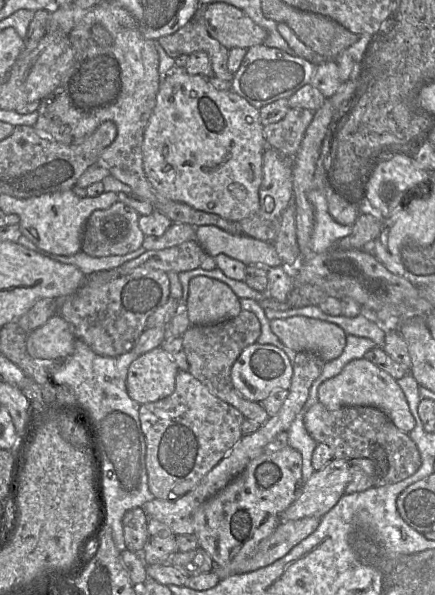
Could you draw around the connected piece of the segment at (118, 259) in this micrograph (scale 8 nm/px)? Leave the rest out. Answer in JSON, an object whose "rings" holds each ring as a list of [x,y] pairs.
{"rings":[[[23,234],[19,238],[18,243],[44,256],[50,257],[51,259],[67,264],[72,264],[78,267],[86,277],[100,271],[117,268],[125,262],[137,258],[146,251],[142,245],[139,249],[125,255],[91,257],[83,251],[79,251],[78,253],[71,256],[63,256],[41,249]]]}

